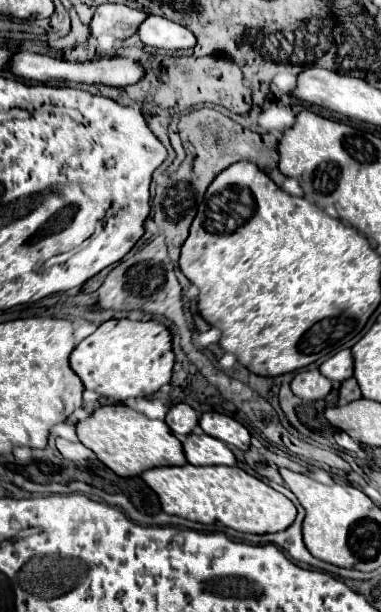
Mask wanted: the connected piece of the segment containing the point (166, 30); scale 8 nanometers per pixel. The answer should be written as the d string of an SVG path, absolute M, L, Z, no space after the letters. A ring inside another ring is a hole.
M147 16L147 20L139 26L139 38L147 46L163 50L191 48L197 42L195 34L187 26L167 20L163 16Z

